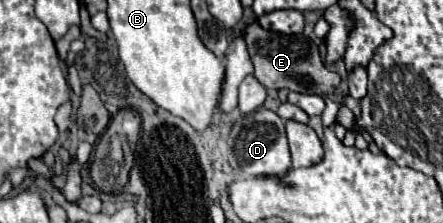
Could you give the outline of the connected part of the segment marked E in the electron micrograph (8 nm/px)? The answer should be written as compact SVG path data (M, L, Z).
M258 24L250 26L246 36L246 44L250 48L250 58L254 64L254 76L266 88L288 88L300 94L320 94L332 96L340 84L340 76L324 66L320 48L306 38L304 34L298 36L284 36L278 32L266 32Z

